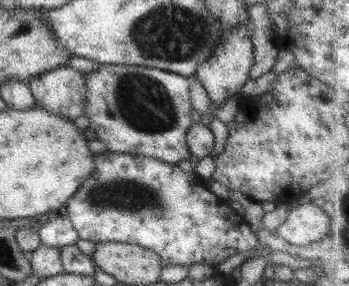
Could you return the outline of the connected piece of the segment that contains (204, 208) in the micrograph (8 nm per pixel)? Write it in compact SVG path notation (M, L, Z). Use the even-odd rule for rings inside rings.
M105 151L93 154L93 172L65 202L65 211L79 239L139 245L157 254L162 267L190 266L201 261L216 266L231 255L251 253L253 249L259 257L261 249L268 248L259 242L243 215L231 210L227 200L215 196L207 187L207 182L194 171L184 172L177 164L166 164L152 157Z

